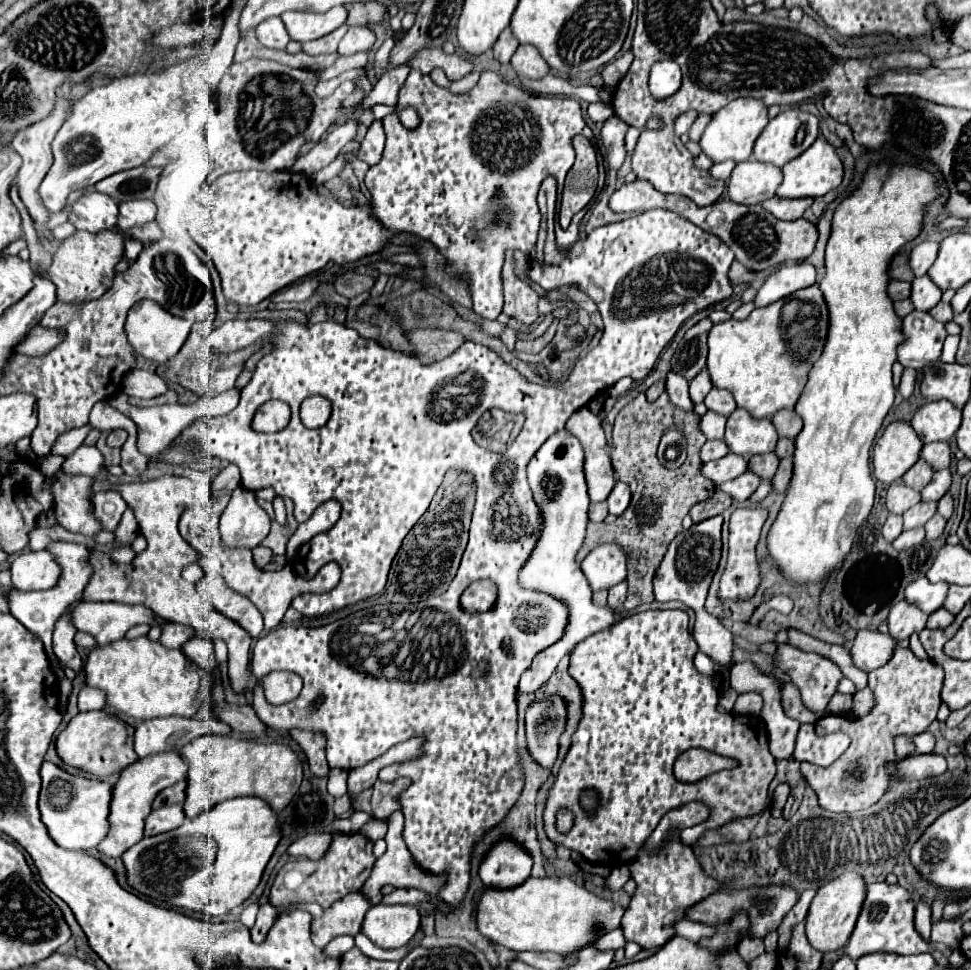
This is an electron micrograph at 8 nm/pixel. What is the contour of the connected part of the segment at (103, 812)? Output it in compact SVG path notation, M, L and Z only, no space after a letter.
M44 761L40 769L42 791L40 791L40 813L48 827L50 837L64 849L84 849L92 851L110 829L110 799L114 785L110 781L88 779L82 775L70 775L58 765Z

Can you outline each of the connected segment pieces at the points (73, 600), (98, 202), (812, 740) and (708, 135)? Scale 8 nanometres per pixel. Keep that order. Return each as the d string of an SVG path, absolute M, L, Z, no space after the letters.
M56 541L48 547L48 551L56 557L56 561L60 563L62 567L62 575L60 575L60 581L56 583L56 587L48 589L48 591L30 591L30 593L24 593L24 591L12 591L10 593L10 611L12 615L24 623L24 627L32 633L36 633L40 637L40 641L44 643L46 647L46 653L54 655L52 653L52 631L54 631L54 625L56 621L70 609L74 607L76 603L82 601L82 593L86 589L86 583L90 581L92 573L94 573L94 567L90 567L90 553L86 549L86 545L78 545L78 543L64 543L64 541Z
M88 189L74 203L70 223L76 229L84 229L90 233L112 229L118 223L118 203L108 195Z
M802 724L797 734L793 757L799 762L807 761L818 767L832 765L850 745L846 733L816 735L814 725Z
M740 97L740 99L734 99L730 101L726 107L722 107L718 113L714 113L712 121L708 123L702 139L700 139L700 145L702 145L702 151L714 161L726 161L726 159L732 159L736 163L740 161L746 161L750 159L752 155L752 147L754 147L754 141L758 139L760 131L768 125L768 107L758 101L758 99L750 99L750 97Z

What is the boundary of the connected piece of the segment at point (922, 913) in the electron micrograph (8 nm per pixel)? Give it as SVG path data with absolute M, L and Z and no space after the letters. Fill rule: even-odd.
M920 899L918 905L916 905L916 919L914 919L914 923L916 923L918 933L928 941L930 939L930 927L932 927L932 913L930 913L930 905L924 899Z

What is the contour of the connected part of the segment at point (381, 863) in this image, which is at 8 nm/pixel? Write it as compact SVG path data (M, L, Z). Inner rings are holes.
M394 811L392 815L390 815L390 819L388 819L388 833L386 833L386 837L384 837L384 841L388 843L388 851L382 855L382 857L378 857L376 859L376 865L374 865L374 869L372 869L372 875L370 875L370 879L366 879L366 883L360 887L360 893L370 901L370 905L378 905L382 899L380 899L380 887L382 885L386 885L386 883L390 883L390 885L394 885L394 887L416 887L416 889L422 889L422 891L426 891L428 895L432 895L432 897L438 897L438 891L440 891L440 887L442 887L442 877L438 879L438 875L426 875L424 871L418 871L418 867L412 863L412 859L410 859L410 853L408 853L408 849L406 849L406 843L404 843L404 839L402 839L402 823L404 823L404 815L402 815L402 811Z

